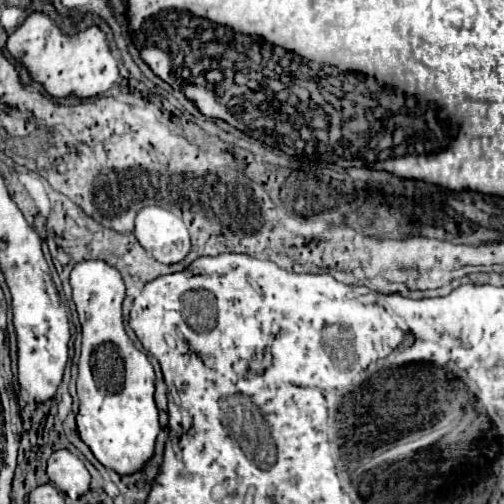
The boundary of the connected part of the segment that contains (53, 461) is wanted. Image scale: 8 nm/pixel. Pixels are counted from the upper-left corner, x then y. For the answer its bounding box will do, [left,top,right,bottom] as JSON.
[47,450,91,500]

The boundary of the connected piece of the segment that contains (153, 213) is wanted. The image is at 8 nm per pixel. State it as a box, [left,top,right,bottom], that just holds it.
[135,206,191,264]

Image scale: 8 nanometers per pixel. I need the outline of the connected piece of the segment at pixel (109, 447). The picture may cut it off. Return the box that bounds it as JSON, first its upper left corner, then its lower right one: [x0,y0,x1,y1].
[71,260,159,474]

